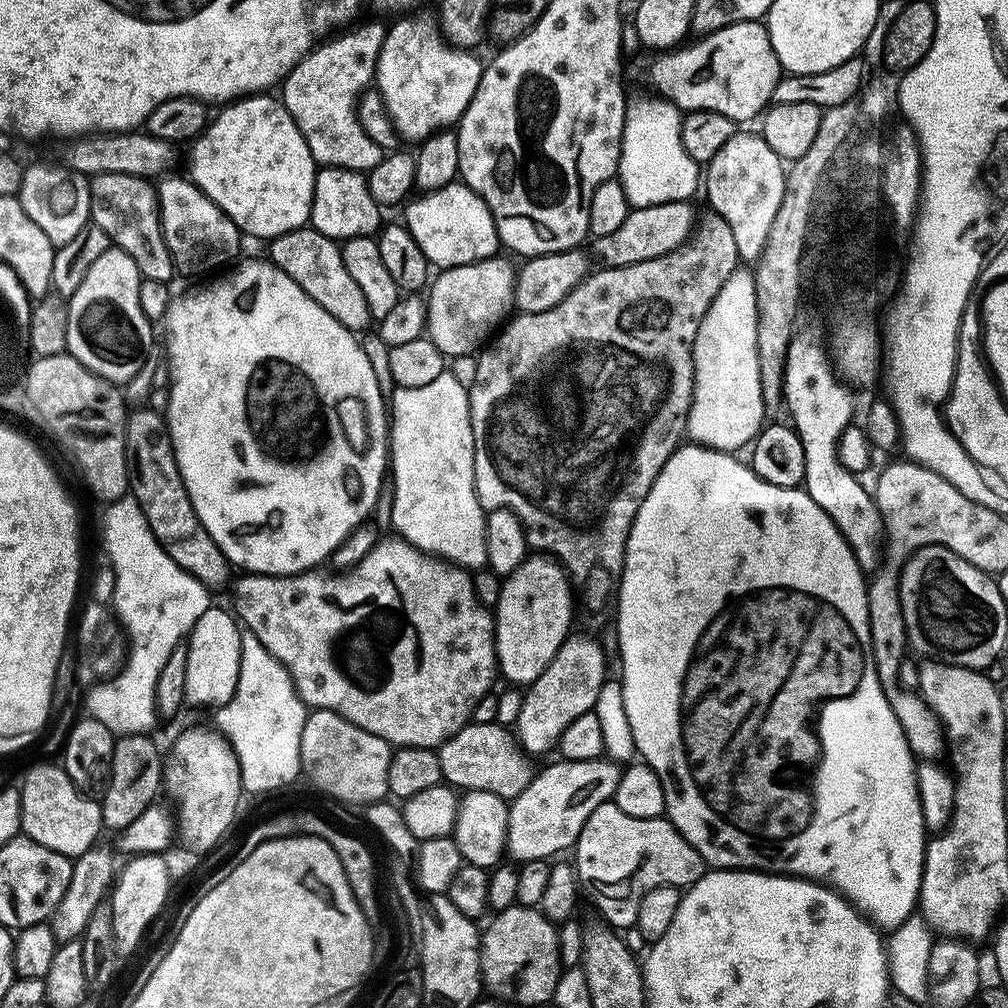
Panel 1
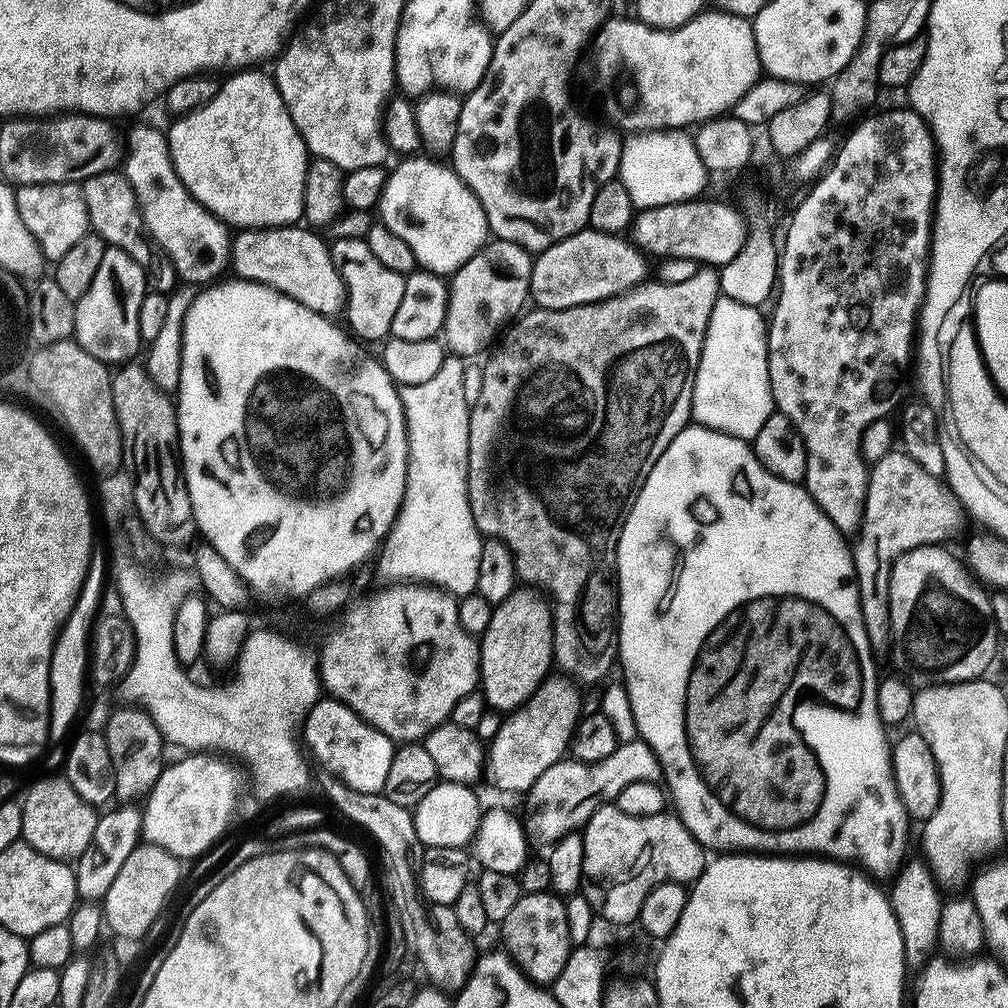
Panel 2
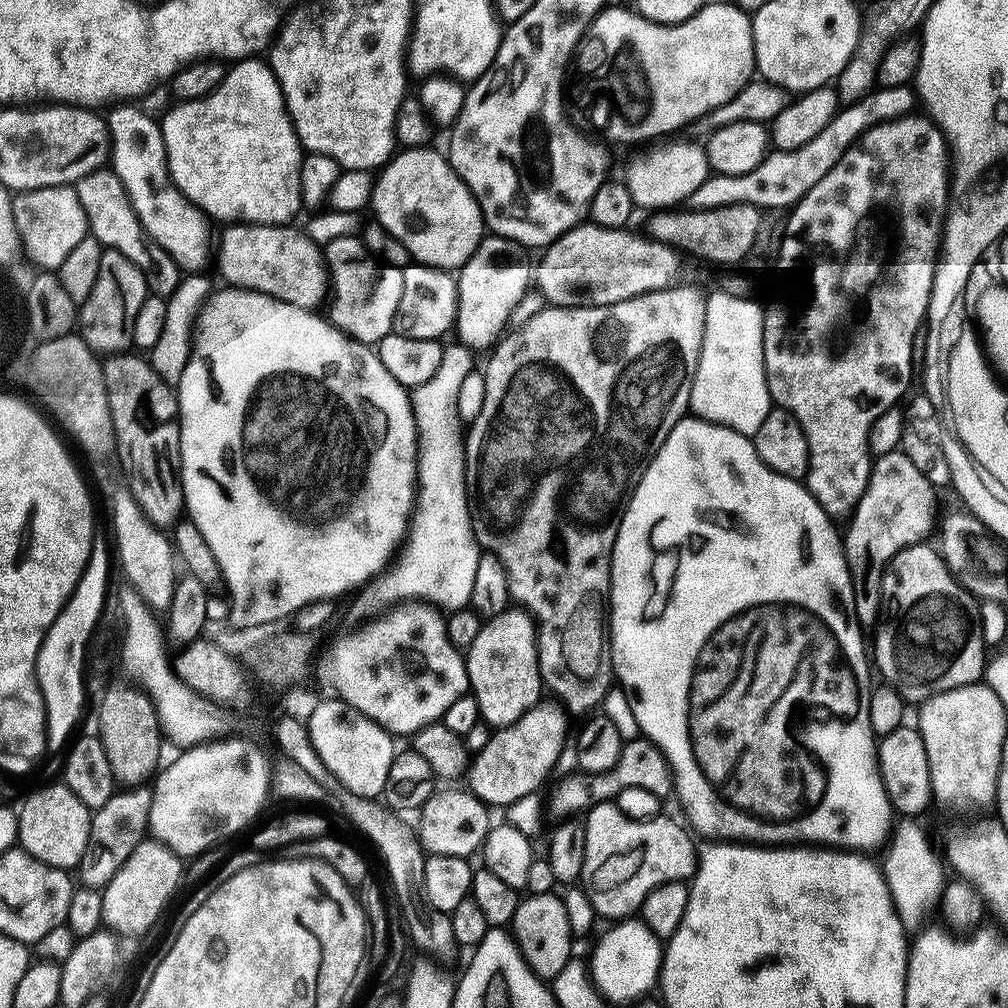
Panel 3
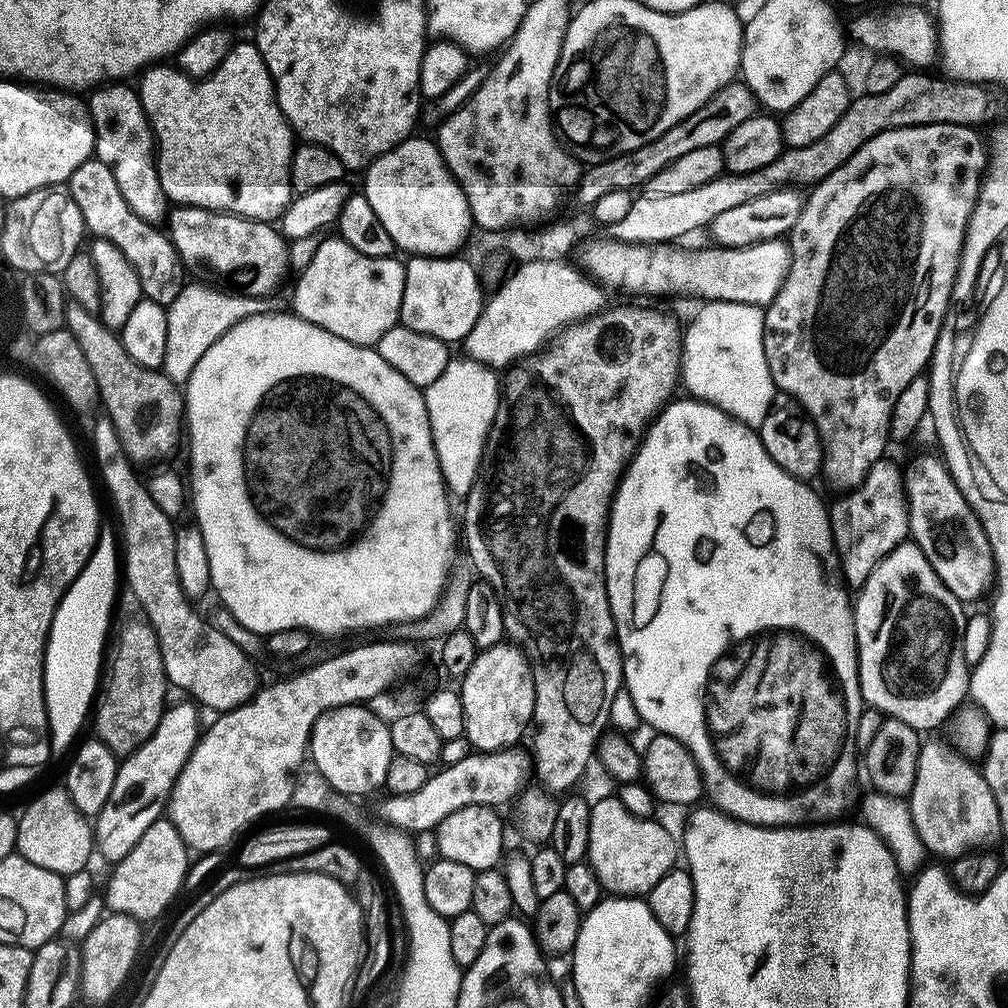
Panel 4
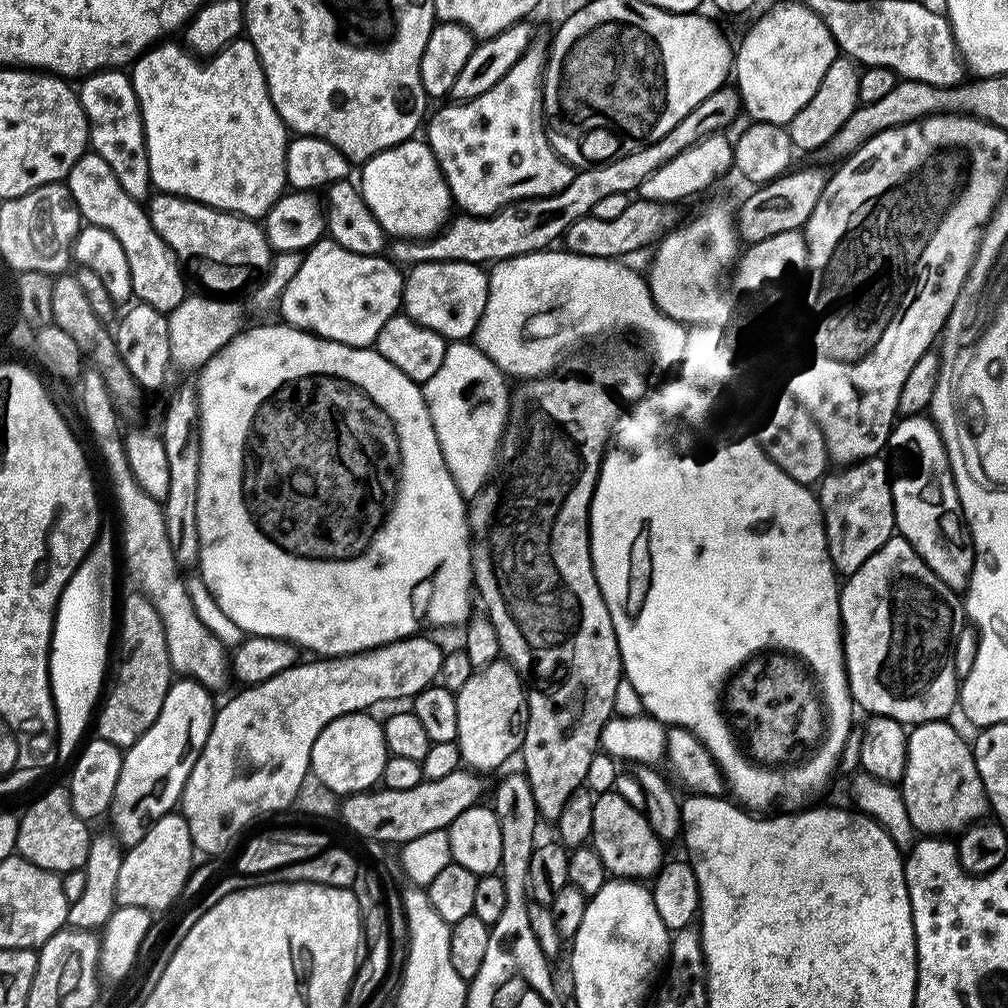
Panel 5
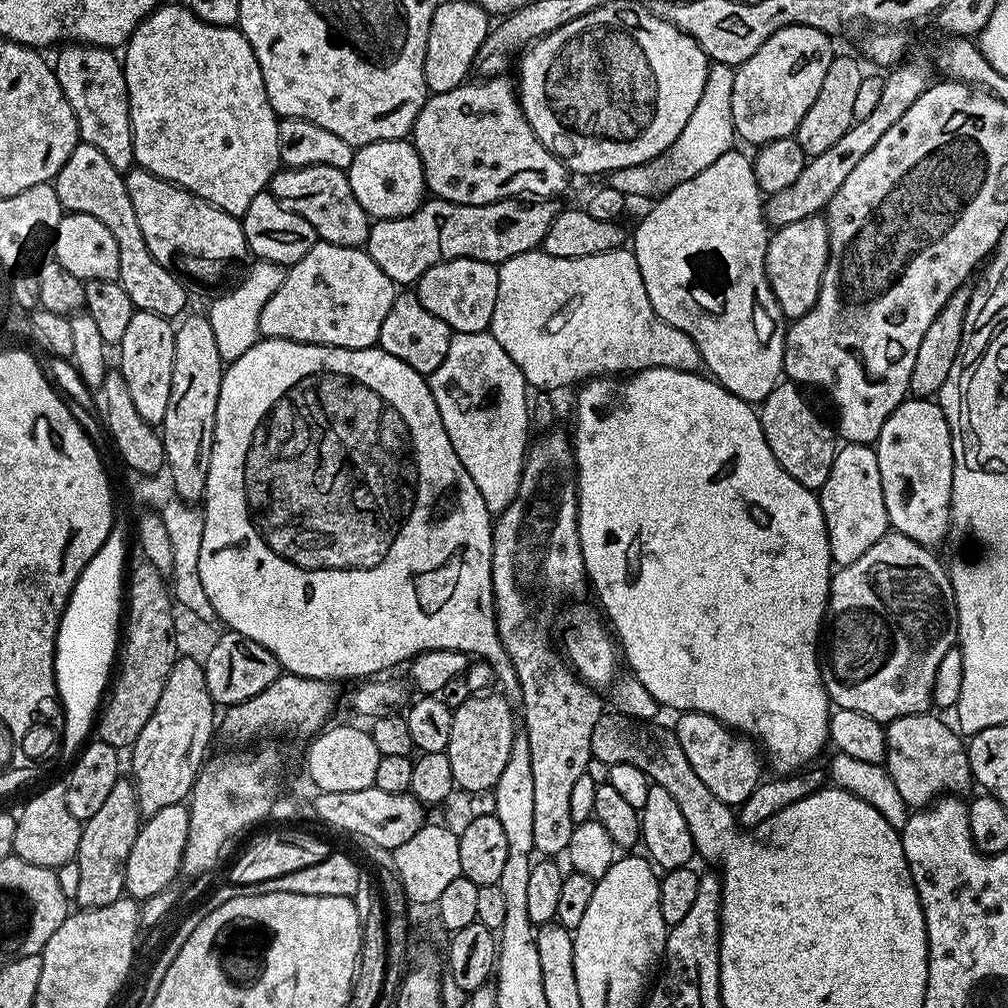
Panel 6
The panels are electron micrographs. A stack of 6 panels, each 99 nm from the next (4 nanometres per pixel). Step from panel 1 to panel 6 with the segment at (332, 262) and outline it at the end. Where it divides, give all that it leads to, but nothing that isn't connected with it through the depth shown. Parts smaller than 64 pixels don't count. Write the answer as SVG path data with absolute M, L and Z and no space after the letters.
M133 167L123 173L123 177L126 194L130 194L134 214L138 217L138 227L142 229L142 238L146 238L146 247L162 266L177 268L185 277L193 276L204 284L216 284L241 271L250 253L244 225L237 217L177 184L150 174L145 168Z

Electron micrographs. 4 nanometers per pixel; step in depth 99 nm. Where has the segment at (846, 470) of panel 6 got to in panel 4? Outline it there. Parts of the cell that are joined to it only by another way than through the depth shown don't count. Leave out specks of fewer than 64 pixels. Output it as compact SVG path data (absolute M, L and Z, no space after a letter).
M888 458L873 464L859 488L853 488L836 505L831 505L832 543L840 558L840 571L849 589L859 590L870 578L874 566L886 554L909 539L908 498L904 472Z

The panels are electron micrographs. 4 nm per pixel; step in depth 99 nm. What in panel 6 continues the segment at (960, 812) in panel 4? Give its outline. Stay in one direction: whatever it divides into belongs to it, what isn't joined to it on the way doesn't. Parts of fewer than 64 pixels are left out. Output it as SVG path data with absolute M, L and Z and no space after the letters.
M916 712L912 716L887 721L884 729L886 769L898 788L898 794L912 810L928 807L937 796L964 794L974 784L968 749L961 733L951 723L948 725L932 715Z

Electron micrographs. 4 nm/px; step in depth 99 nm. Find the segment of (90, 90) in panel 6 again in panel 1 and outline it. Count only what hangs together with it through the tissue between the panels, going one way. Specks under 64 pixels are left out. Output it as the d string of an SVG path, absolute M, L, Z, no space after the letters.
M168 176L158 184L158 209L160 229L172 256L172 263L179 275L195 278L203 272L215 273L223 264L231 265L240 252L242 233L207 194L192 183L191 179Z

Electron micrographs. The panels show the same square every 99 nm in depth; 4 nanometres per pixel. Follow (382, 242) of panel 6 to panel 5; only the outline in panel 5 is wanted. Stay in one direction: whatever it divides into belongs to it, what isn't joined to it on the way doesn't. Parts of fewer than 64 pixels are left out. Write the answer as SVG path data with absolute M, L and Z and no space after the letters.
M725 86L714 90L670 134L658 138L654 142L644 144L633 152L624 152L605 164L590 164L579 169L576 176L562 190L549 196L532 196L528 200L516 200L505 208L500 208L491 216L469 216L456 214L449 219L443 228L427 238L396 238L390 244L390 256L397 265L411 266L426 262L466 262L481 266L493 262L508 260L512 256L525 256L531 252L543 252L563 237L564 231L583 216L592 215L594 206L602 198L610 194L632 194L642 186L644 179L658 166L662 166L670 158L674 158L682 149L717 130L728 130L742 112L740 94L735 87Z

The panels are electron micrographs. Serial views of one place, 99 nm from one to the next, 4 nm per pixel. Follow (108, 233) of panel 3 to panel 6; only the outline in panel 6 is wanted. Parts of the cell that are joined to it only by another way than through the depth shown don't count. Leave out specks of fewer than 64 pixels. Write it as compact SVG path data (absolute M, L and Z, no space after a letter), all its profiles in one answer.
M77 143L57 174L54 187L64 209L90 214L90 218L98 218L98 222L102 222L102 226L114 234L114 242L118 242L119 282L126 294L130 294L133 309L169 318L179 317L185 311L183 308L188 304L188 292L183 284L185 281L173 269L162 266L154 254L150 254L146 238L142 238L142 229L138 227L138 217L134 214L130 194L126 194L124 177L121 172L114 170L114 166L110 166L110 161L100 151L94 150L94 146L89 144Z

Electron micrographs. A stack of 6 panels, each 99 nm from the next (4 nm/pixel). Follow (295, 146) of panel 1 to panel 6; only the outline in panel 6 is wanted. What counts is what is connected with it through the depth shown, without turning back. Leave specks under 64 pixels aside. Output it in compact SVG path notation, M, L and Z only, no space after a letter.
M161 3L160 7L144 18L134 30L127 44L122 48L122 67L126 86L128 87L128 105L130 106L130 126L134 138L134 158L139 167L145 168L150 174L158 178L168 180L193 192L195 196L202 197L216 208L228 212L237 218L243 217L244 211L258 198L260 192L265 191L271 185L272 176L281 167L278 154L278 119L275 110L270 106L266 98L266 86L262 82L262 70L258 66L258 58L254 58L254 50L250 50L250 42L240 33L239 27L223 28L213 24L203 24L192 9L180 4Z

